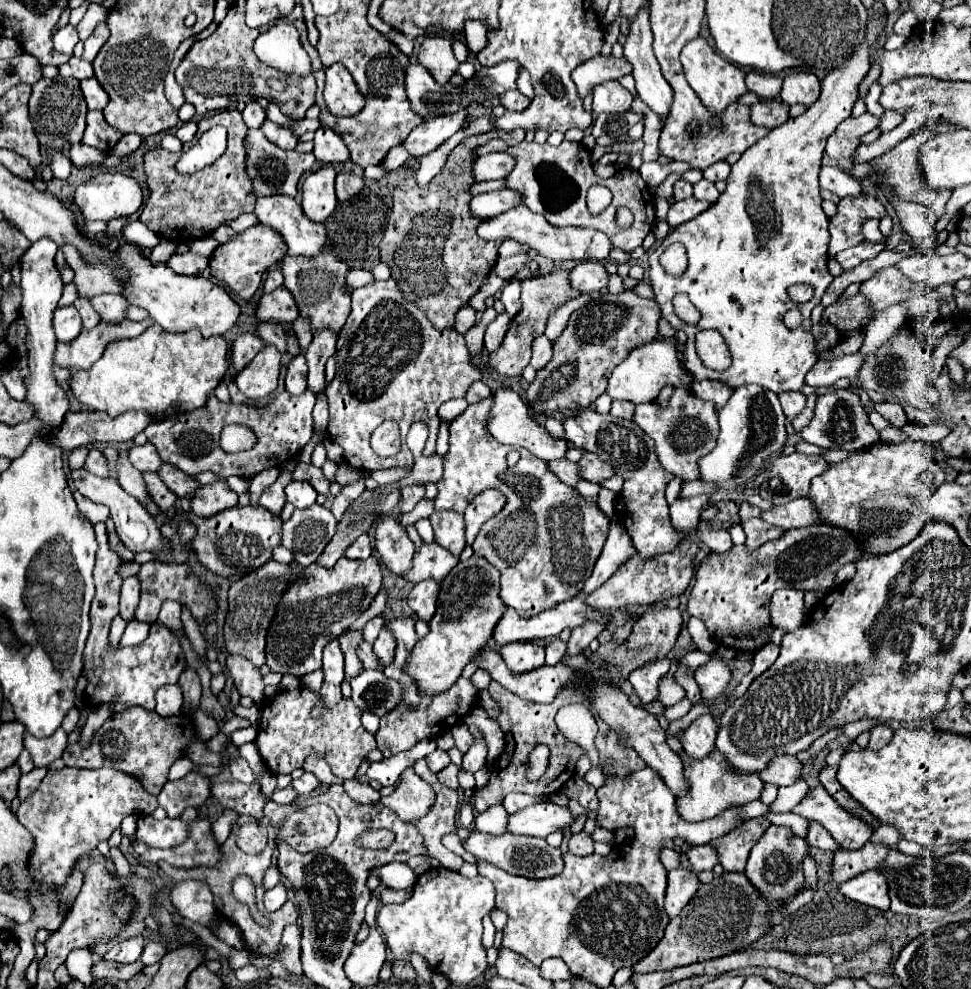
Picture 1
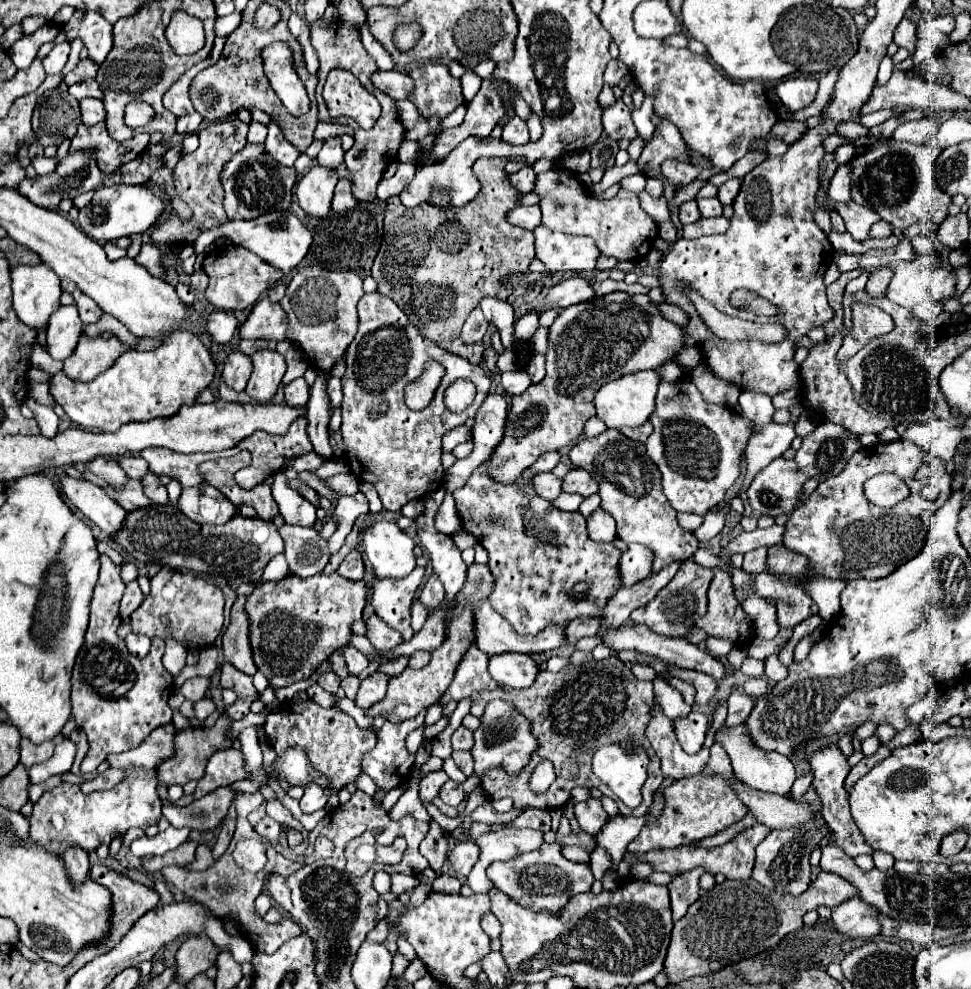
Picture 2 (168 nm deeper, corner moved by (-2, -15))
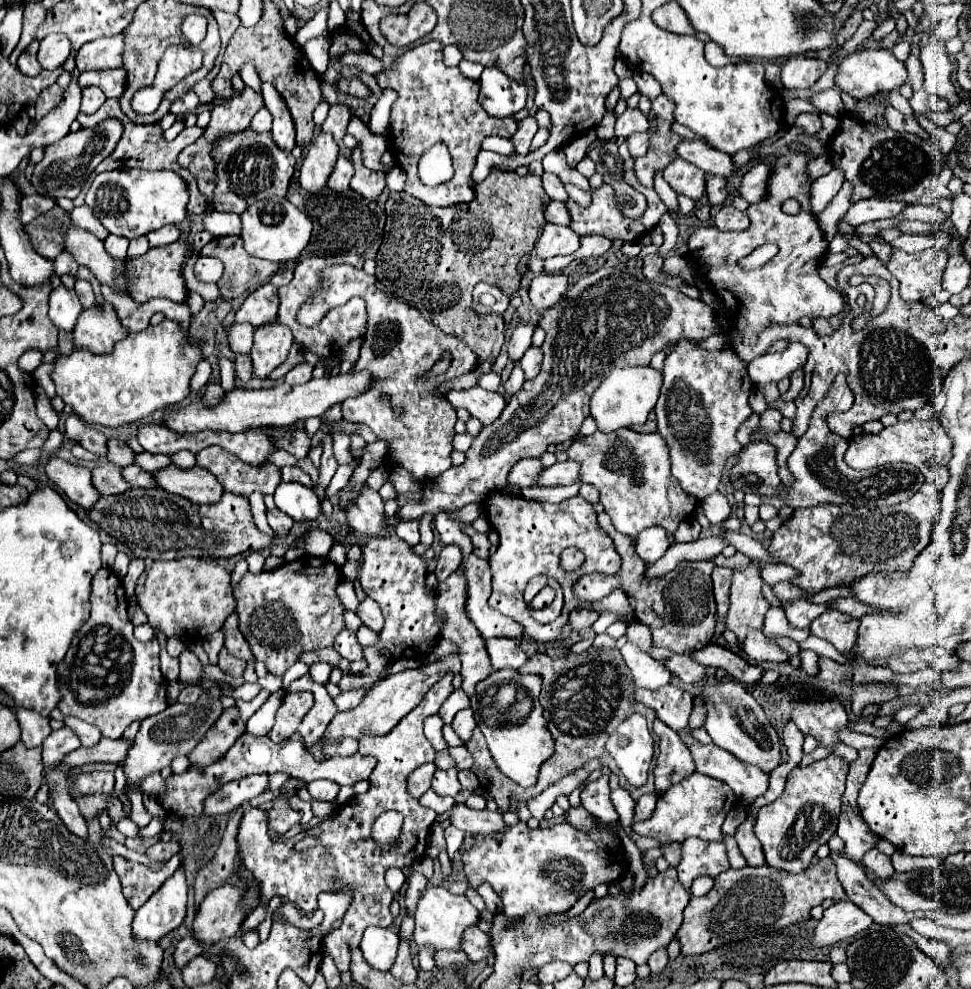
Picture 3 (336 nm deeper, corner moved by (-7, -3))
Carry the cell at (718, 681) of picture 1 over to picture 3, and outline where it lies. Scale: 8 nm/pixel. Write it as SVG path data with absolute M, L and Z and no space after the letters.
M652 648L650 656L664 664L670 672L678 674L684 684L698 684L706 676L706 666L698 664L688 654L678 654L668 648Z

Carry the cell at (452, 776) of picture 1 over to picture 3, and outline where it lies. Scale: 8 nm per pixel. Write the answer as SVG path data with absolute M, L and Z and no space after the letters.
M450 768L450 770L438 770L434 774L434 780L432 780L432 790L440 796L456 796L462 786L458 782L458 776L456 776L456 768Z

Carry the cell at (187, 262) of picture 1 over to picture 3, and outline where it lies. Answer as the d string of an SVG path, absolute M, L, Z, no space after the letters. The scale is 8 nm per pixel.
M200 256L194 266L194 274L202 282L218 282L222 276L222 270L224 270L222 262L212 256Z

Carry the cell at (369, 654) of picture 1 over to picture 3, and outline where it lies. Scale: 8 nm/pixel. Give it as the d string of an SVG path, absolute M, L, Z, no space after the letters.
M344 630L338 634L338 640L334 642L334 648L342 654L342 658L354 662L354 660L362 660L362 646L356 640L356 632L352 630Z

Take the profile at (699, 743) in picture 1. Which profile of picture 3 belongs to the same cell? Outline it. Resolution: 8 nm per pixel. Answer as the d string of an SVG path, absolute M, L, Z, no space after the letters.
M666 684L660 690L636 688L636 700L654 708L656 716L670 728L674 728L678 732L690 730L688 718L692 712L692 696L686 690L682 690L674 684Z

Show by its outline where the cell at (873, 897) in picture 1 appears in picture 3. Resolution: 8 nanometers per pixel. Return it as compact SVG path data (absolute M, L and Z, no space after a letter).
M842 900L824 910L820 924L814 930L812 946L832 946L840 940L852 938L862 930L868 930L874 920L862 912L854 902Z

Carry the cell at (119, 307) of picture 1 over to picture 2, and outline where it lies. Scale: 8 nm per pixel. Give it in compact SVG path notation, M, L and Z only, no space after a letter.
M75 290L73 298L75 298L75 304L79 308L81 322L97 322L101 318L103 310L97 308L97 304L93 304L93 300L89 296L85 296L81 290Z

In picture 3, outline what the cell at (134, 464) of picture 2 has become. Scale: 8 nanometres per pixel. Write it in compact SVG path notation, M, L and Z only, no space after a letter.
M108 440L108 448L110 448L110 454L108 454L108 460L114 462L114 464L120 464L120 466L128 466L134 462L136 458L136 452L126 444L126 442L120 442L120 440Z

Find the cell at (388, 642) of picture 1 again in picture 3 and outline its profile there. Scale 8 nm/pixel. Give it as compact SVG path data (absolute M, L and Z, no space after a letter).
M356 688L356 690L348 690L348 692L342 692L340 696L334 698L338 710L350 710L354 706L360 704L360 700L366 696L368 688Z

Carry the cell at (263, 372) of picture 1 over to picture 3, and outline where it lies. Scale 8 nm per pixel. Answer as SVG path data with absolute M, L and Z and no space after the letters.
M272 322L256 328L254 346L250 350L254 362L254 374L258 378L268 378L286 358L292 346L292 332L284 324Z

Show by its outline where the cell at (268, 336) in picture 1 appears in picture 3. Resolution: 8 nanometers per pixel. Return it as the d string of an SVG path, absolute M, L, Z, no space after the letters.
M234 324L228 330L228 340L230 340L230 348L234 352L248 352L252 348L252 336L254 336L254 326L250 324Z

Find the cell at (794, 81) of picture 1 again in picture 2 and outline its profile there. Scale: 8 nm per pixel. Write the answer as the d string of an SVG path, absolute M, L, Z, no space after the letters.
M793 76L777 84L777 96L791 110L797 112L809 106L817 94L817 80L811 76Z

